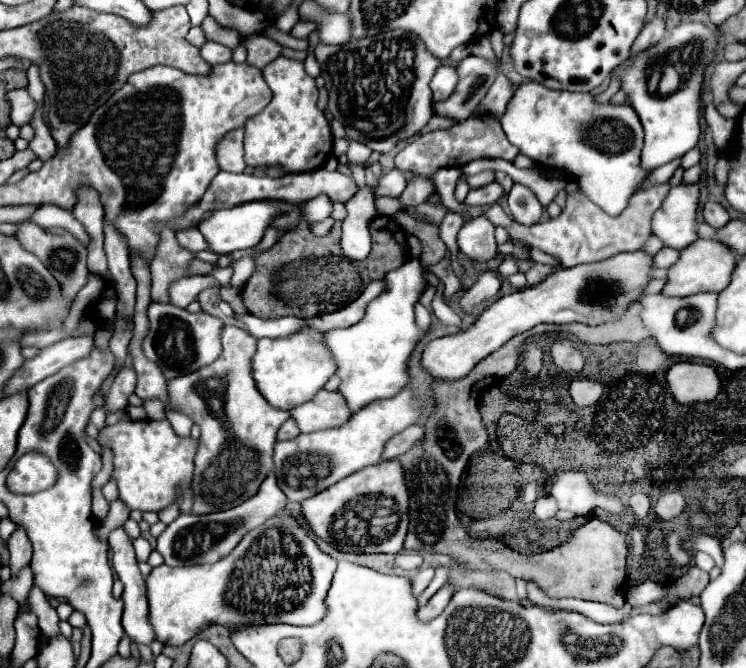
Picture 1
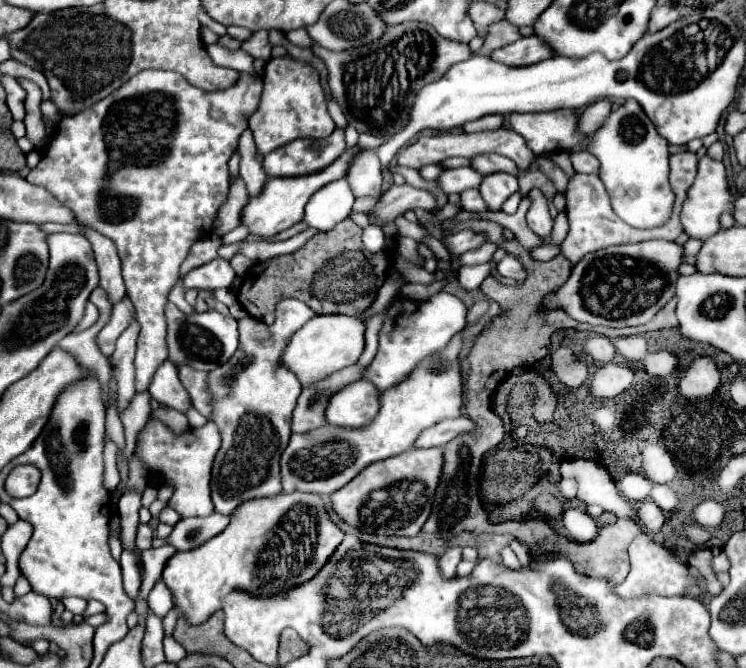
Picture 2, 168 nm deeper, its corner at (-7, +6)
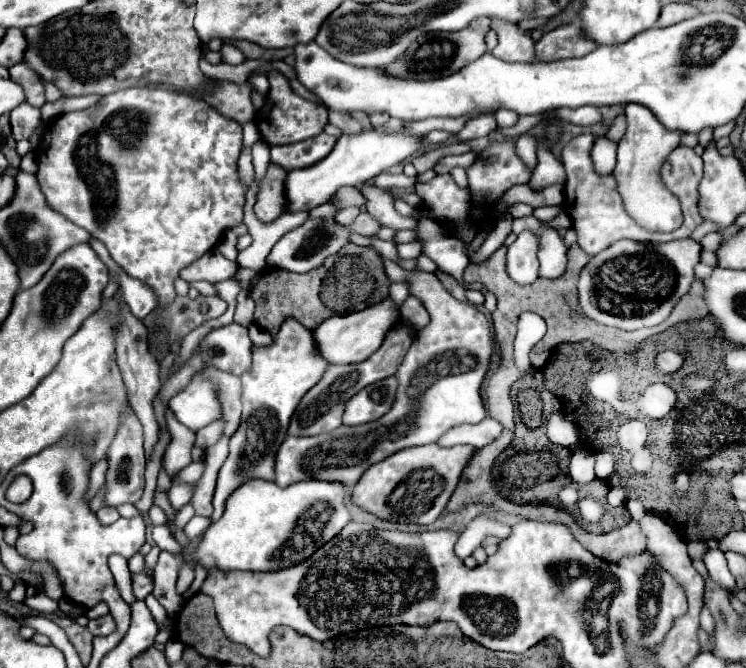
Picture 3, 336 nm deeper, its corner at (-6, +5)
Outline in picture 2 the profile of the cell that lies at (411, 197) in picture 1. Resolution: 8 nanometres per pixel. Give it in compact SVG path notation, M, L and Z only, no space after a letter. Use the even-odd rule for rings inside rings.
M407 183L393 185L387 193L383 193L381 203L371 211L379 215L383 221L395 221L395 217L403 215L409 209L435 209L435 199L431 193L423 189L415 189Z

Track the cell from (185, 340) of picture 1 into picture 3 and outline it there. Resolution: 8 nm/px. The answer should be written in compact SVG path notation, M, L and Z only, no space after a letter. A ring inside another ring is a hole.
M236 322L212 330L196 348L206 366L242 376L252 366L252 340L248 328Z

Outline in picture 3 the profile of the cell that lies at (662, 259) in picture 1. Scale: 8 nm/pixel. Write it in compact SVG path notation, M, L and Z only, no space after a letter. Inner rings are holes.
M714 232L714 234L706 234L706 236L700 240L700 244L702 244L704 250L718 250L722 242L724 242L724 236L718 234L718 232Z

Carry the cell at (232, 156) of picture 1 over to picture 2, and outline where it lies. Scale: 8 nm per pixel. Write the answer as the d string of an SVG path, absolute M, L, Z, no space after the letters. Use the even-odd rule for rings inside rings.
M245 129L243 135L239 137L237 151L241 155L241 163L239 163L241 165L241 179L245 181L249 195L257 195L269 177L263 171L263 165L261 165L263 155L255 149L255 143L253 143L249 129Z

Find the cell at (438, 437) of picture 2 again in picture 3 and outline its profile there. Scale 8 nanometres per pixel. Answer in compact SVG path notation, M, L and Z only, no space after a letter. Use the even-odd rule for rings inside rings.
M486 418L480 424L460 424L454 430L448 430L438 444L442 446L454 446L454 444L470 444L470 446L488 446L502 434L502 424L494 418Z

